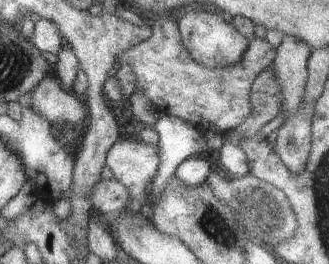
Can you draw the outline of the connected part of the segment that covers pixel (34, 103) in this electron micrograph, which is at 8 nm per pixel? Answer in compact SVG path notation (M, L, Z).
M45 77L31 92L30 109L42 119L55 123L82 125L88 120L84 101L60 88L56 78Z

